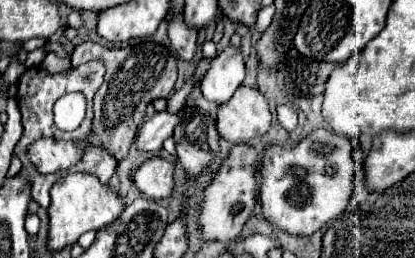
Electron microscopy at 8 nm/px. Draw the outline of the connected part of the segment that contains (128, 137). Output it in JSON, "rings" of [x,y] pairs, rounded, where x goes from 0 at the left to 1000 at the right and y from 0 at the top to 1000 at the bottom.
{"rings":[[[205,159],[190,167],[171,213],[171,244],[210,244],[219,229],[243,229],[258,260],[253,314],[224,376],[224,539],[243,578],[263,578],[263,593],[292,624],[311,593],[330,500],[345,477],[354,407],[383,376],[407,376],[427,314],[427,229],[398,174],[369,159],[296,190],[263,190],[239,167]]]}

